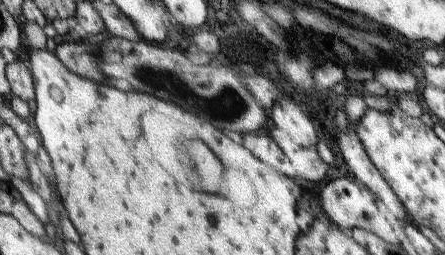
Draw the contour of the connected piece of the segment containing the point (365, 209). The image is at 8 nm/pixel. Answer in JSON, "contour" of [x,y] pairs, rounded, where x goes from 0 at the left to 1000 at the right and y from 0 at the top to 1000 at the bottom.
{"contour":[[[755,698],[728,714],[717,765],[719,804],[735,843],[733,859],[771,906],[809,894],[856,933],[876,906],[863,859],[849,867],[849,820],[827,773],[813,765],[813,749],[800,733],[796,710]]]}

